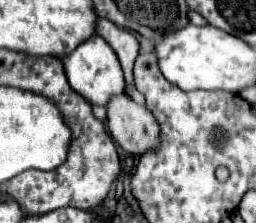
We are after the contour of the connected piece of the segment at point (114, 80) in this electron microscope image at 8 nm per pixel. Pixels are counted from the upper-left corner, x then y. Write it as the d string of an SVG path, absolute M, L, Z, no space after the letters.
M98 35L80 43L62 63L64 63L66 77L72 85L72 89L76 93L80 93L90 105L106 107L112 97L124 93L124 75L120 69L120 61L118 61L114 49Z

